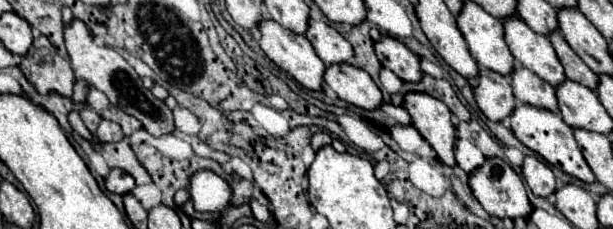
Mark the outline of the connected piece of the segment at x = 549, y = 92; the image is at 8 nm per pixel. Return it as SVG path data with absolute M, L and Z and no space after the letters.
M515 67L511 73L511 87L513 87L513 95L517 97L517 101L539 105L539 107L559 113L557 101L555 101L555 87L543 81L533 71L525 67Z

